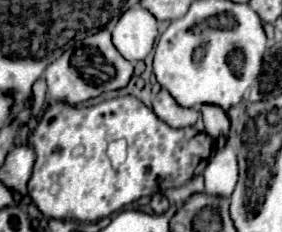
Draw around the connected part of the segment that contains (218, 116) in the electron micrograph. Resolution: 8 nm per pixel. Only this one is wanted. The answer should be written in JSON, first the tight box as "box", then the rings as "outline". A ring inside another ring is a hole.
{"box":[200,104,230,146],"outline":[[[202,104],[200,106],[200,114],[202,114],[202,120],[204,120],[208,136],[212,136],[222,146],[224,144],[222,130],[230,128],[230,120],[228,120],[226,112],[216,104]]]}

